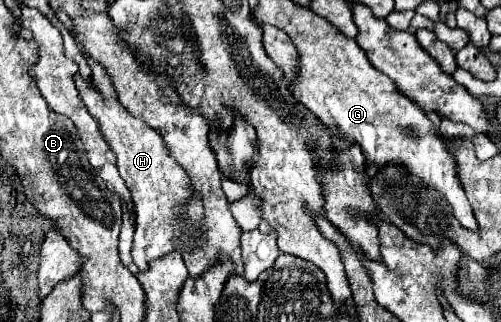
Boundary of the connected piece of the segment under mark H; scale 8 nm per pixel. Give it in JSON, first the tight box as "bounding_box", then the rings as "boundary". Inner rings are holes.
{"bounding_box":[76,59,204,271],"boundary":[[[88,59],[88,65],[92,69],[94,85],[90,85],[80,75],[76,75],[76,87],[90,115],[98,121],[104,139],[110,143],[116,155],[118,171],[132,193],[132,201],[136,209],[136,233],[134,233],[132,257],[138,269],[144,271],[148,269],[150,261],[164,257],[174,249],[182,251],[182,241],[186,239],[186,235],[190,231],[196,231],[204,221],[204,205],[198,197],[192,195],[188,187],[186,171],[180,165],[176,165],[176,161],[170,157],[170,151],[166,149],[160,133],[148,127],[142,119],[130,115],[118,103],[116,91],[112,89],[108,75],[100,65],[96,65],[96,61]],[[180,215],[186,215],[188,223],[182,223],[178,219]]]}

